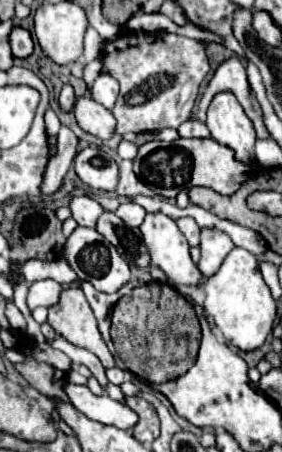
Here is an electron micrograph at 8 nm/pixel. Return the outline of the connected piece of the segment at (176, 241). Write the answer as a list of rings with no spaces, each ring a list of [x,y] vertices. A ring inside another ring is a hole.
[[[147,214],[141,224],[141,234],[143,234],[145,246],[151,256],[151,264],[159,266],[165,272],[167,283],[195,304],[202,305],[205,300],[204,288],[200,286],[204,283],[203,274],[199,270],[199,266],[191,260],[189,244],[185,240],[185,236],[179,232],[175,220],[171,220],[165,214]]]

